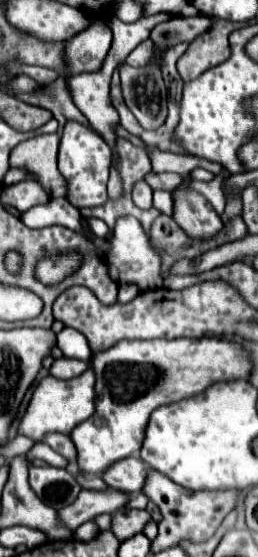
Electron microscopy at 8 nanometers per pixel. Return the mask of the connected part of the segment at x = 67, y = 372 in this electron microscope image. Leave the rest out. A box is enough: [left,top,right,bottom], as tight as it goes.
[50,357,88,379]

